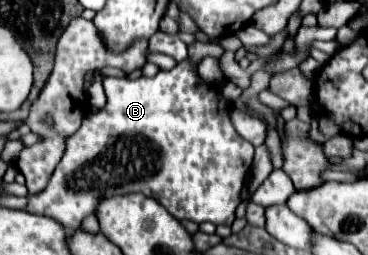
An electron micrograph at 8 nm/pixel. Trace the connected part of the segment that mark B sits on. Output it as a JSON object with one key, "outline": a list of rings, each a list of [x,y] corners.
{"outline":[[[184,60],[180,62],[176,68],[172,70],[160,70],[156,76],[152,78],[144,78],[140,76],[138,80],[126,80],[126,78],[104,78],[104,90],[106,90],[106,96],[108,96],[108,102],[102,110],[94,112],[94,114],[86,114],[84,120],[82,120],[82,126],[76,130],[74,136],[68,138],[68,148],[64,152],[64,158],[60,160],[58,168],[54,170],[48,186],[44,192],[36,194],[36,196],[28,196],[30,202],[28,202],[28,212],[32,214],[42,214],[42,216],[48,216],[48,218],[54,218],[56,222],[60,222],[66,230],[76,230],[80,228],[80,222],[88,216],[88,214],[94,214],[96,212],[96,206],[102,198],[110,198],[110,196],[120,196],[120,194],[132,194],[132,192],[142,192],[144,196],[148,198],[154,198],[158,200],[158,204],[162,204],[176,220],[192,220],[192,222],[212,222],[212,224],[224,224],[224,226],[232,226],[234,222],[234,210],[236,206],[240,204],[240,190],[244,186],[244,176],[252,164],[252,158],[254,158],[254,146],[244,140],[236,130],[234,130],[234,124],[228,116],[228,108],[230,108],[230,102],[222,96],[220,88],[214,86],[214,84],[208,84],[204,82],[196,70],[190,68],[190,62]]]}

